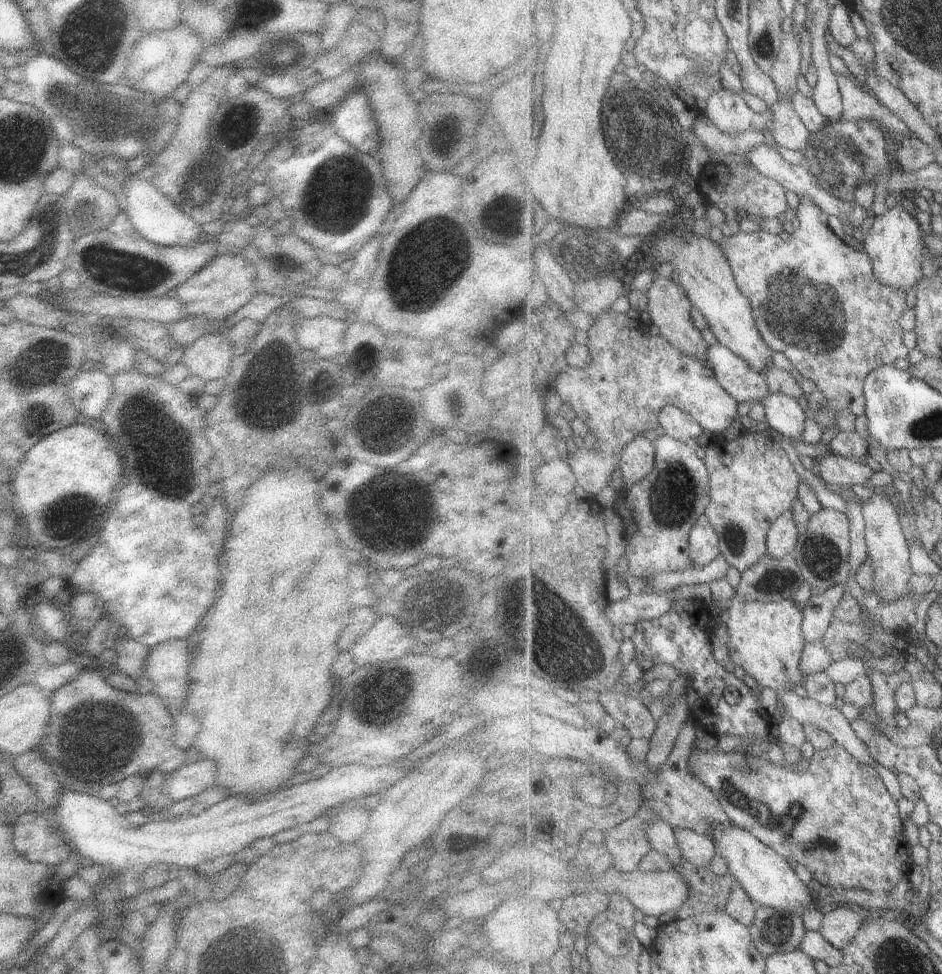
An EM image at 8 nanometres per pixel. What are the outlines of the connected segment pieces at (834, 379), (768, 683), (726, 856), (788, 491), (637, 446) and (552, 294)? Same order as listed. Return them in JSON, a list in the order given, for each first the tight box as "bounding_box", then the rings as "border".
[{"bounding_box":[721,197,910,430],"border":[[[803,197],[797,207],[800,225],[787,240],[763,230],[752,233],[741,231],[732,237],[723,237],[721,245],[741,292],[752,300],[757,328],[764,339],[774,351],[781,352],[792,363],[795,371],[812,380],[817,390],[825,395],[825,405],[814,411],[813,417],[827,430],[836,424],[835,417],[842,410],[848,410],[855,416],[865,415],[864,382],[869,374],[876,368],[892,365],[899,358],[906,358],[910,350],[903,342],[905,330],[900,323],[908,310],[907,293],[881,284],[874,275],[872,257],[866,251],[855,250],[846,244],[827,223],[821,222],[821,211],[815,201]]]},{"bounding_box":[722,594,806,692],"border":[[[735,594],[731,598],[728,611],[723,613],[722,620],[727,624],[727,648],[730,660],[736,667],[742,668],[753,677],[759,687],[769,687],[775,692],[793,691],[797,685],[806,679],[801,670],[801,657],[806,647],[806,638],[802,624],[804,622],[803,607],[793,599],[782,601],[746,601]]]},{"bounding_box":[711,823,817,914],"border":[[[715,823],[711,838],[718,846],[718,856],[727,862],[727,868],[745,892],[760,906],[788,910],[805,914],[809,908],[817,908],[816,898],[809,892],[809,886],[797,876],[792,864],[773,848],[759,840],[744,828]]]},{"bounding_box":[704,431,802,574],"border":[[[744,431],[734,443],[729,441],[726,443],[723,444],[723,439],[719,437],[717,439],[713,437],[711,443],[705,448],[704,463],[708,465],[710,474],[710,503],[705,515],[709,517],[722,538],[720,544],[722,555],[742,574],[769,555],[766,539],[772,522],[792,508],[792,504],[799,496],[802,480],[791,458],[783,450],[783,446],[776,442],[767,431]]]},{"bounding_box":[618,435,656,488],"border":[[[641,435],[629,442],[623,449],[618,466],[626,488],[647,478],[653,470],[655,462],[656,444],[654,441],[651,442],[649,438]]]},{"bounding_box":[535,244,578,311],"border":[[[543,244],[537,248],[535,252],[535,260],[537,260],[537,270],[539,270],[539,276],[543,278],[546,289],[548,290],[549,299],[562,305],[567,311],[577,311],[578,306],[573,298],[568,293],[573,286],[571,278],[565,274],[565,270],[557,264],[555,256],[551,254],[549,246]]]}]

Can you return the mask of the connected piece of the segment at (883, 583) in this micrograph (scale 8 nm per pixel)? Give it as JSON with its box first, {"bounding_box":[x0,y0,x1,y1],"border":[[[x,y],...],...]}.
{"bounding_box":[862,490,912,602],"border":[[[875,490],[874,494],[862,502],[862,513],[866,520],[866,543],[868,553],[875,569],[873,577],[874,591],[881,600],[893,602],[900,599],[912,579],[912,563],[910,560],[909,540],[904,533],[900,521],[900,512],[896,504],[887,497],[882,490]]]}

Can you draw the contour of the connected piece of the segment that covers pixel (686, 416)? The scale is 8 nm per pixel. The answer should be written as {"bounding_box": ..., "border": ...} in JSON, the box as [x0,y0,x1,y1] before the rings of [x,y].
{"bounding_box":[658,405,704,443],"border":[[[673,405],[660,410],[658,420],[664,434],[682,441],[693,443],[704,433],[704,428],[691,414]]]}

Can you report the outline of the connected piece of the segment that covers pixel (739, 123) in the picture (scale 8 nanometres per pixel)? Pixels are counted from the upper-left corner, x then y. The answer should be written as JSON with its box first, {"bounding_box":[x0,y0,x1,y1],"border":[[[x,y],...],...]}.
{"bounding_box":[703,88,772,135],"border":[[[722,88],[711,95],[708,107],[703,111],[721,132],[732,135],[750,130],[772,130],[770,106],[762,113],[747,107],[747,102],[737,91]]]}

